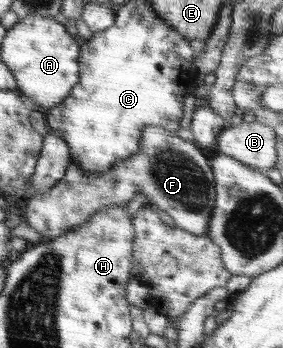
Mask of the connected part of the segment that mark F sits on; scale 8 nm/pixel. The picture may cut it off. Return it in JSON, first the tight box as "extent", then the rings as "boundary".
{"extent":[25,126,215,239],"boundary":[[[147,126],[141,132],[139,140],[139,152],[137,155],[127,158],[125,161],[117,162],[110,170],[103,174],[84,172],[79,164],[71,164],[65,175],[57,183],[43,189],[41,193],[35,193],[27,197],[25,218],[31,228],[35,228],[43,237],[55,239],[60,237],[71,227],[77,227],[87,221],[89,217],[101,211],[103,207],[111,207],[115,204],[128,205],[129,201],[140,193],[145,193],[148,204],[157,205],[171,216],[175,227],[182,228],[197,236],[209,237],[209,220],[215,204],[215,179],[210,168],[211,155],[194,143],[179,138],[178,132],[171,132],[161,126]]]}

